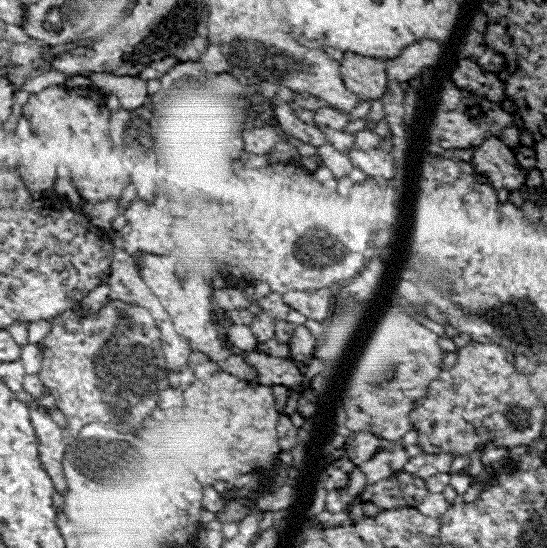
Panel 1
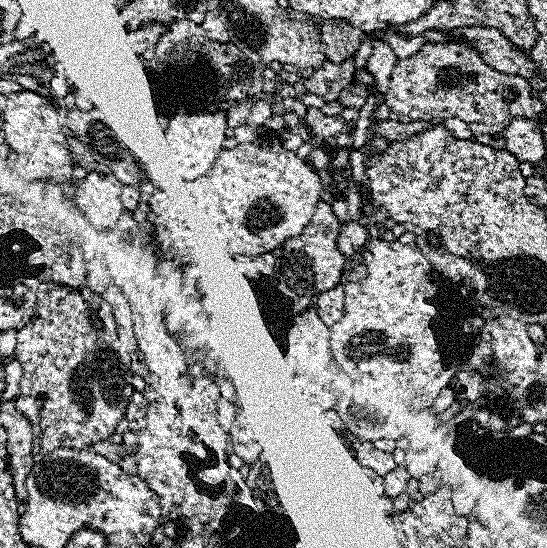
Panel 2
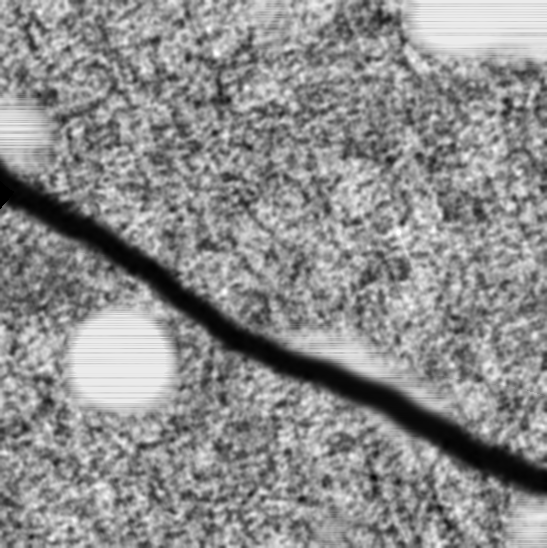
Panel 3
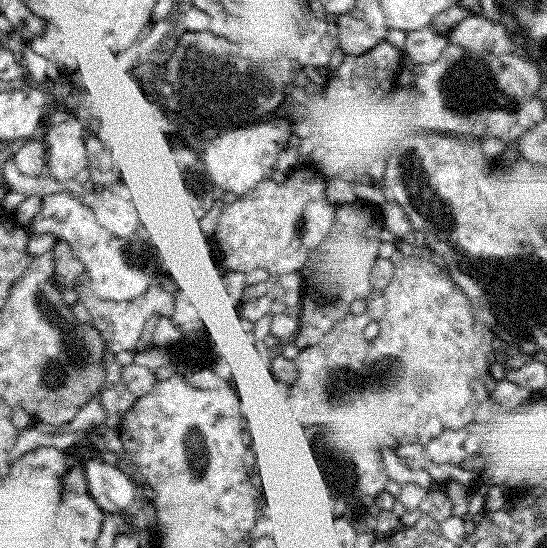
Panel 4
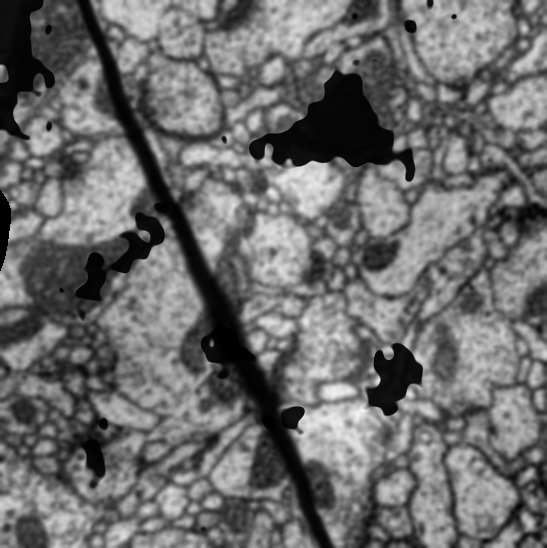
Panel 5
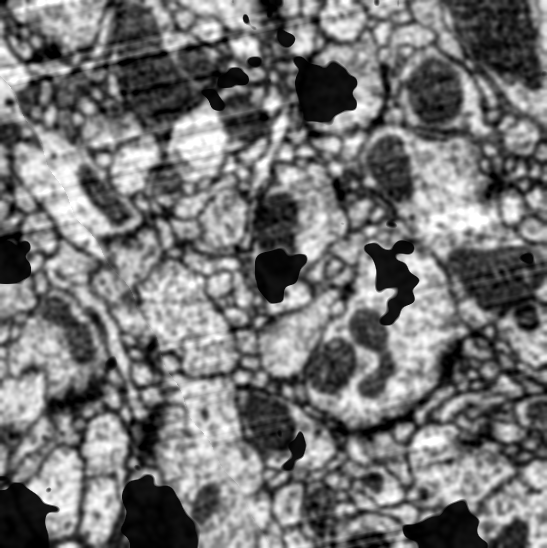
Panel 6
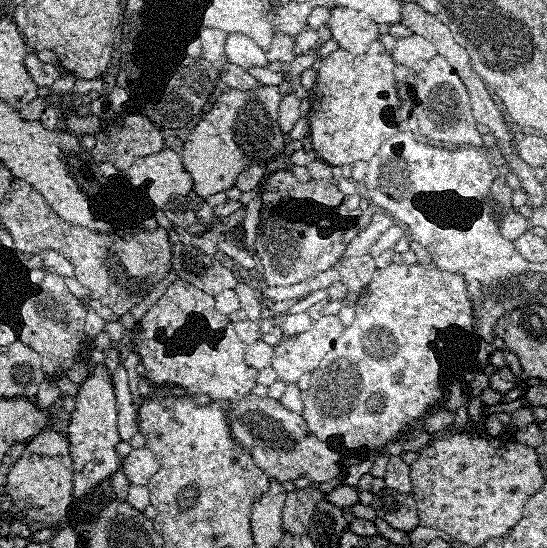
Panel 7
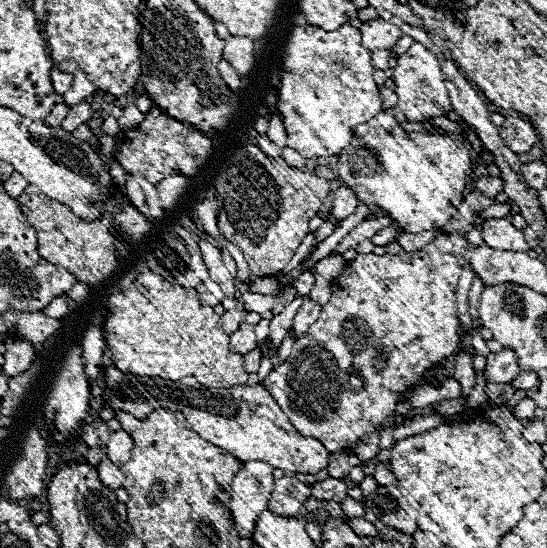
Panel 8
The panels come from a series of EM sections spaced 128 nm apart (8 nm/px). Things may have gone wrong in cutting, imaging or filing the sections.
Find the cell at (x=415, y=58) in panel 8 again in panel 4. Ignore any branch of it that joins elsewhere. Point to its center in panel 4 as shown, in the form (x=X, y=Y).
(x=463, y=93)

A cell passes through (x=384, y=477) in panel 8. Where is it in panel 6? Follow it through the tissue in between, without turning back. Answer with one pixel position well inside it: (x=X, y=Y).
(x=392, y=453)

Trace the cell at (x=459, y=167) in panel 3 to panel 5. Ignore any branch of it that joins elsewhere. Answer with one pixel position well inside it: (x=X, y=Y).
(x=454, y=162)

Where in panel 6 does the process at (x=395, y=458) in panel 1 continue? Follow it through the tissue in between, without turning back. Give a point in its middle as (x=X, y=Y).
(x=387, y=491)

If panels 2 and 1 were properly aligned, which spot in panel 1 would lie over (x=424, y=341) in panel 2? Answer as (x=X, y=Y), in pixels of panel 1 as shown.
(x=403, y=361)

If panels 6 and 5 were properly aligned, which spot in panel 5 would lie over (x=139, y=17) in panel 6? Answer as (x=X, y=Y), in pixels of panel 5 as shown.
(x=377, y=52)

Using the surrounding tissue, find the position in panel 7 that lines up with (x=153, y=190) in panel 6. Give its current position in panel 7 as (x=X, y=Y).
(x=162, y=207)

